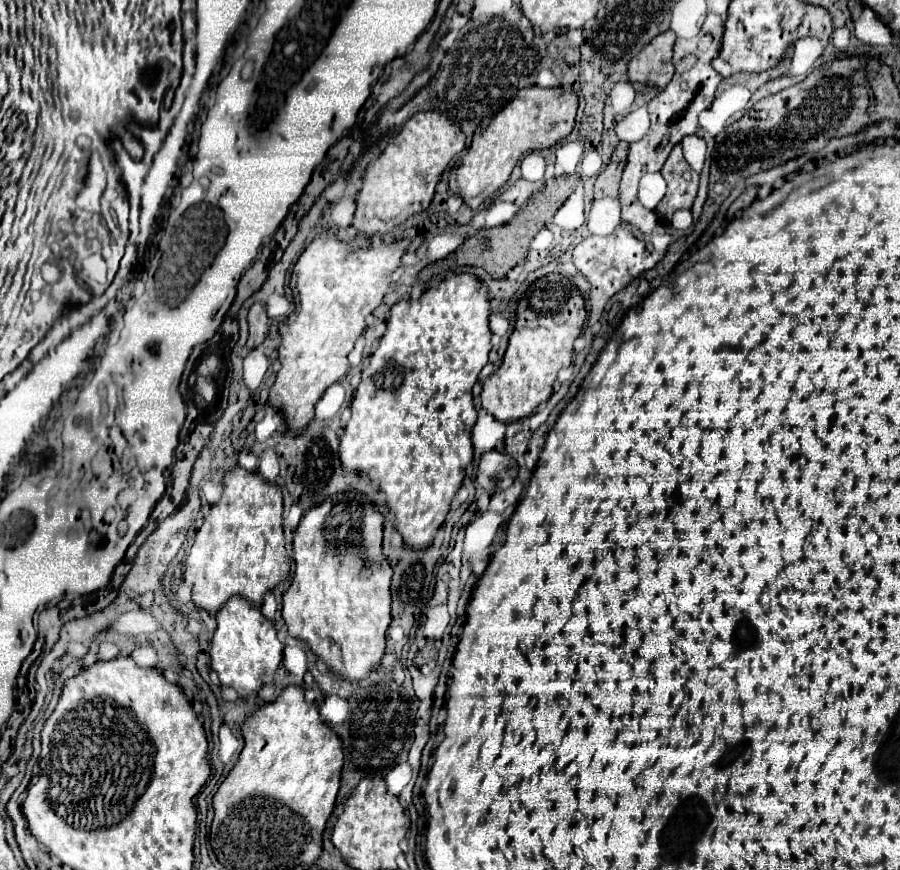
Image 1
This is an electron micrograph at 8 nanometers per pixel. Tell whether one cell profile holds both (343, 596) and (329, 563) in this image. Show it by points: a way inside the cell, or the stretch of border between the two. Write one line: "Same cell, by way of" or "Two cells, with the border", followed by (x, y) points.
Same cell, by way of (328, 585)

